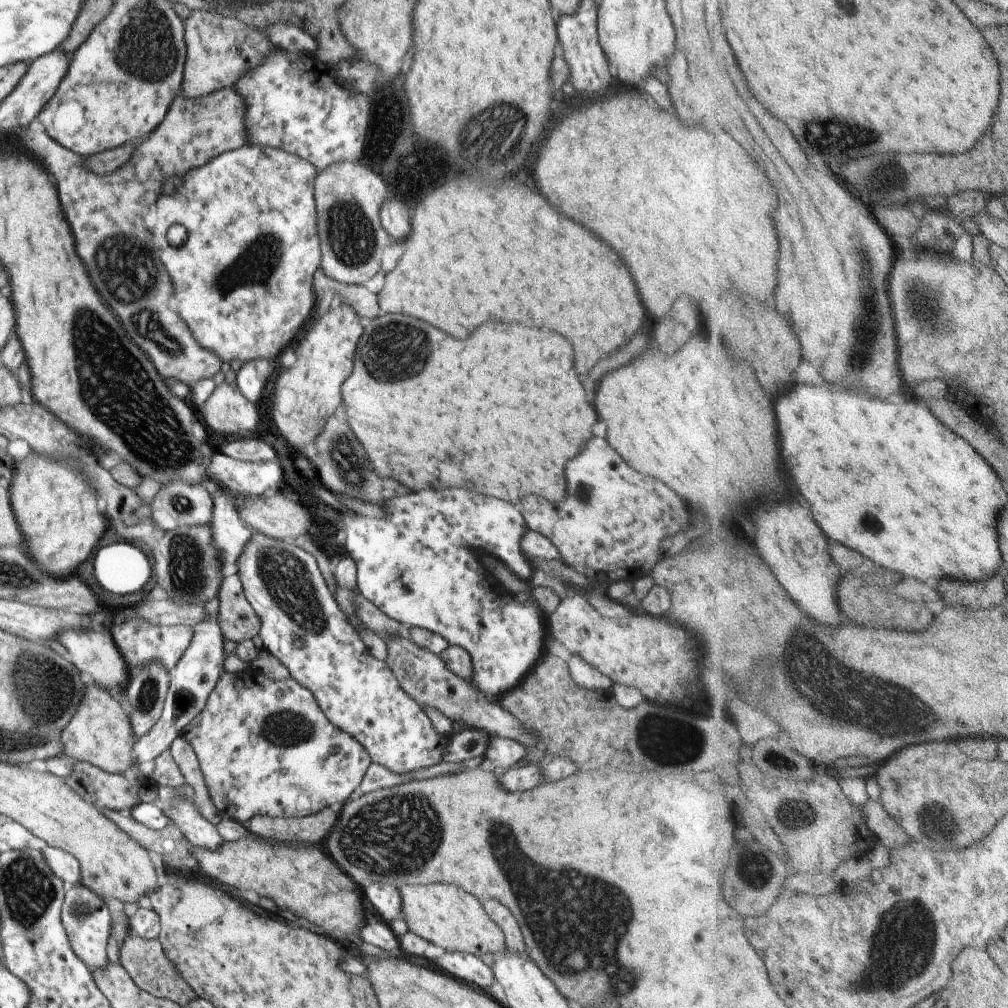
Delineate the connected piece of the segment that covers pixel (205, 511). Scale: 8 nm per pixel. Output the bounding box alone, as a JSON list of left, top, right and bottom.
[151,480,214,530]

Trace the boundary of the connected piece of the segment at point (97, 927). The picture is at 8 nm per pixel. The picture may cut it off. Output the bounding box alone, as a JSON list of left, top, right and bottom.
[61,882,112,971]

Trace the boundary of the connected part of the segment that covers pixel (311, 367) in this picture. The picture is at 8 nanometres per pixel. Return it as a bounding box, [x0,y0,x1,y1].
[272,301,363,451]

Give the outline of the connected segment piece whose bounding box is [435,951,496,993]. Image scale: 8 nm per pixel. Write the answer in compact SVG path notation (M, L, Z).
M445 951L435 962L446 972L450 972L452 976L465 980L471 987L476 987L487 993L493 980L496 980L488 961L473 954Z

